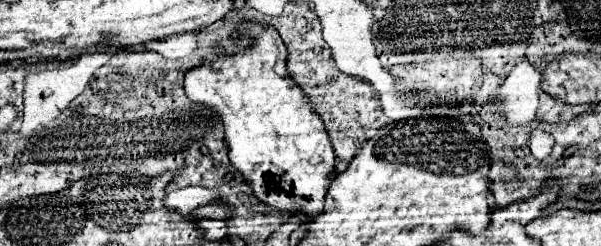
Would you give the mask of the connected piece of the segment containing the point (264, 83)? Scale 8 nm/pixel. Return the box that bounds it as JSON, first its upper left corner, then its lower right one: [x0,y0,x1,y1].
[183,21,335,221]

